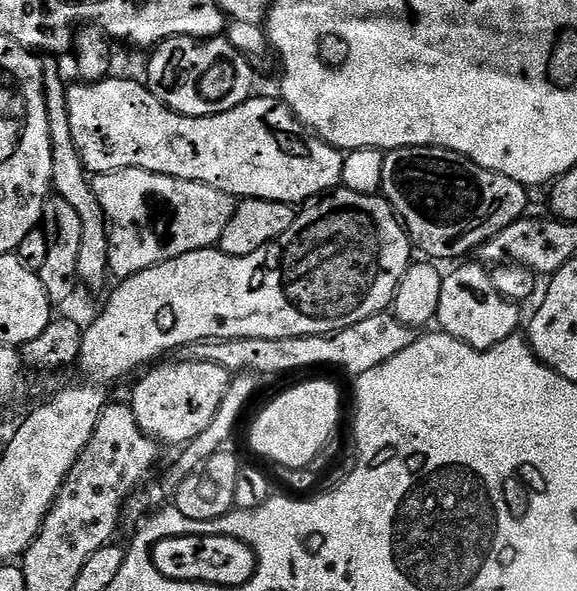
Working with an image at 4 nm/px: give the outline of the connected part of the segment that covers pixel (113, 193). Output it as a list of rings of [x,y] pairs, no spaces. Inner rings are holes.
[[[140,168],[96,173],[91,180],[91,189],[101,204],[106,219],[108,271],[114,277],[119,276],[117,278],[121,280],[140,273],[143,269],[163,264],[181,254],[214,247],[239,205],[236,197],[227,195],[208,184],[175,179],[169,175],[157,175],[155,172]]]

